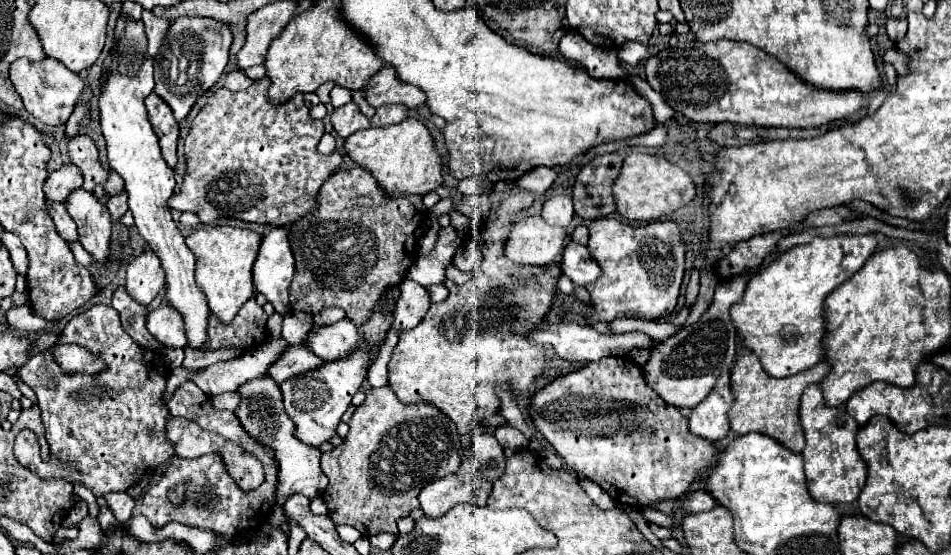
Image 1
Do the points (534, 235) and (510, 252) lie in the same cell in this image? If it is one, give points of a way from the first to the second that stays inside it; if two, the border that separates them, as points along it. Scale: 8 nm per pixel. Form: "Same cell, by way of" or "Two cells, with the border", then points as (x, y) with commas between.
Same cell, by way of (519, 252)

